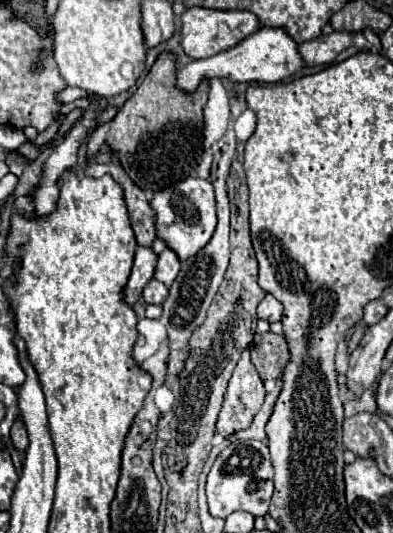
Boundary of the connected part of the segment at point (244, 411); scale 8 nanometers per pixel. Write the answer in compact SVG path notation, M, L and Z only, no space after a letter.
M244 348L232 378L228 382L228 390L222 402L222 410L216 420L216 432L224 438L232 436L238 430L244 430L252 424L256 412L264 402L266 390L264 384L250 362L250 348Z

